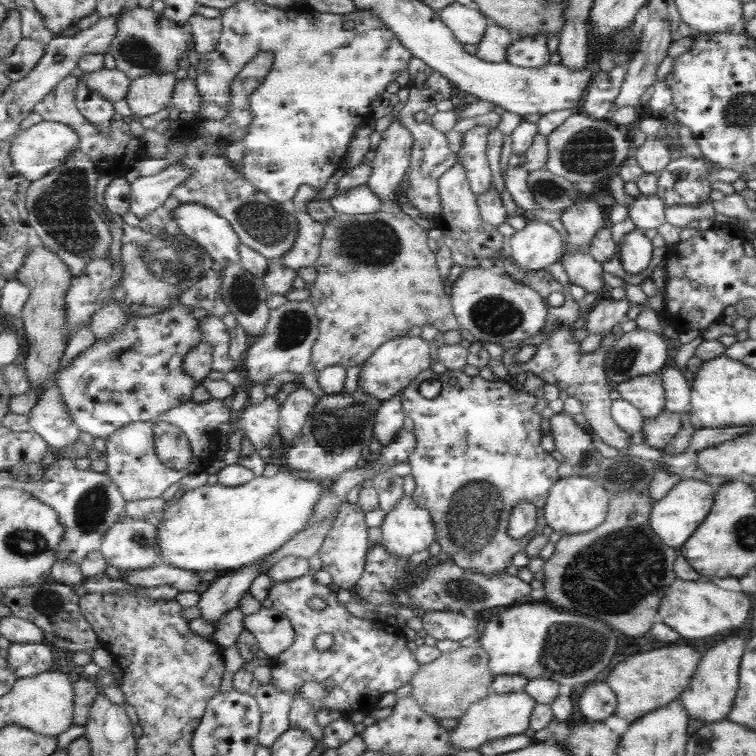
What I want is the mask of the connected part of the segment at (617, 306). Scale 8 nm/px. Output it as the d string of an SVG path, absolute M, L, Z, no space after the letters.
M600 297L592 304L592 309L587 315L585 328L588 334L602 332L607 334L616 330L617 324L625 319L625 314L631 304L624 297L613 300L611 297Z

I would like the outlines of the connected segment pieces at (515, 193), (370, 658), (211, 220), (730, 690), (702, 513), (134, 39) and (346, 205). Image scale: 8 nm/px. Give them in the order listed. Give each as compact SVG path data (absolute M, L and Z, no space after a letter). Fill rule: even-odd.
M523 166L509 168L504 172L504 184L513 200L521 208L531 210L533 214L545 212L536 202L536 196L531 192L528 178L530 172Z
M313 572L305 576L295 578L285 582L275 582L271 590L271 601L273 606L285 613L285 616L293 623L296 636L294 643L277 658L271 661L271 683L273 683L279 692L285 692L294 700L294 707L291 708L290 726L291 729L298 729L309 732L316 740L322 740L324 737L324 728L317 722L317 711L321 709L331 709L343 714L353 714L356 712L371 712L377 709L379 700L388 692L394 692L401 688L403 684L413 683L414 676L418 674L422 664L418 661L413 650L407 644L407 638L402 631L390 626L382 619L369 620L358 618L349 613L345 608L345 603L337 599L336 587L332 584L320 584L313 577ZM319 597L325 600L326 607L319 611L311 610L307 602L311 598ZM319 634L332 634L333 645L329 650L317 651L315 649L315 638ZM311 681L322 684L325 690L325 699L315 702L306 698L300 688L305 683Z
M197 203L184 204L175 209L172 218L182 233L209 252L220 270L243 262L239 255L240 237L231 224L211 208Z
M729 636L703 652L696 666L697 672L691 674L691 684L678 697L679 704L681 708L685 708L687 716L697 718L704 724L725 718L725 714L731 708L735 690L737 690L737 664L739 664L743 649L743 642L739 636Z
M681 478L678 483L671 486L664 498L652 502L648 520L649 528L659 537L662 544L677 548L707 516L713 496L715 496L715 486L710 486L701 480Z
M139 7L121 13L119 32L115 40L111 43L109 53L116 61L116 67L134 79L152 75L153 72L157 71L175 72L179 68L179 58L183 54L191 52L191 48L194 48L195 45L194 32L191 30L189 22L181 25L181 23L165 17L164 13L155 12L150 7Z
M368 184L350 188L330 199L337 213L373 214L381 210L381 199Z

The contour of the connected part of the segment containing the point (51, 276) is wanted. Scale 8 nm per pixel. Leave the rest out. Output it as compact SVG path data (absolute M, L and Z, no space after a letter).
M43 244L33 247L29 252L23 268L17 271L14 278L29 288L30 296L22 312L22 319L26 324L28 344L31 351L22 360L26 368L32 388L37 389L40 394L51 386L51 374L59 370L59 362L65 354L67 342L69 342L70 325L68 324L67 292L71 290L74 276L67 264L45 248Z

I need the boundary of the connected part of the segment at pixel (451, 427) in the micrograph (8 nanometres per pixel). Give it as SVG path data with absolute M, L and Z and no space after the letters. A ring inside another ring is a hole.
M429 368L427 371L421 372L421 374L418 374L412 380L412 383L409 384L407 388L404 388L402 390L401 397L402 397L406 416L411 418L411 420L414 422L413 431L416 434L416 439L418 440L418 447L413 451L413 454L411 454L410 459L408 460L408 463L411 466L411 474L414 477L414 480L416 483L416 488L414 489L414 492L411 495L411 498L413 498L413 500L415 500L415 502L419 504L419 508L425 508L431 513L431 516L433 517L433 520L434 520L435 528L437 529L437 534L436 534L437 542L441 546L442 551L449 556L449 561L452 561L455 565L472 570L473 572L476 572L479 574L493 575L493 574L498 574L498 572L503 572L507 570L507 568L509 568L509 566L513 564L513 556L515 556L517 552L524 552L525 548L527 548L527 544L531 542L531 536L533 534L541 534L541 532L543 532L543 528L545 528L545 525L546 525L545 508L546 508L547 498L550 496L551 487L553 487L555 483L558 483L561 480L561 476L559 476L559 466L561 466L561 462L559 462L559 460L555 460L555 458L553 458L553 456L551 456L551 454L547 452L547 450L543 450L543 446L541 446L541 438L543 438L543 430L541 430L541 426L543 426L543 416L541 416L541 413L533 412L533 406L535 406L535 404L539 402L539 395L537 393L530 394L529 392L525 392L525 390L523 390L520 385L516 385L514 381L511 379L506 379L506 380L502 379L502 380L495 380L495 381L484 380L483 378L479 377L479 375L469 376L469 374L465 374L465 372L462 372L462 370L455 371L450 369L446 370L446 372L444 373L436 374L435 372L433 372L433 370ZM425 380L437 380L440 382L441 391L436 397L429 399L419 394L419 386L421 386L421 384L423 384ZM520 502L530 502L531 504L534 504L539 509L538 511L539 524L537 525L537 528L534 530L533 534L531 534L530 536L524 537L524 538L512 538L508 533L509 519L511 518L511 511L513 510L513 507L517 506L517 504L519 504Z

